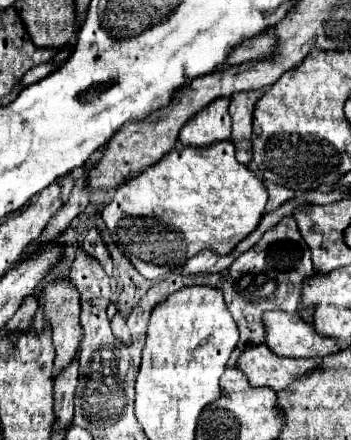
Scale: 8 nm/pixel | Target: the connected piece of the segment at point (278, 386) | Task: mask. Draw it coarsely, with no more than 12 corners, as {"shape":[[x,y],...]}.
{"shape":[[268,346],[244,350],[238,368],[252,386],[286,390],[318,360],[280,358]]}

